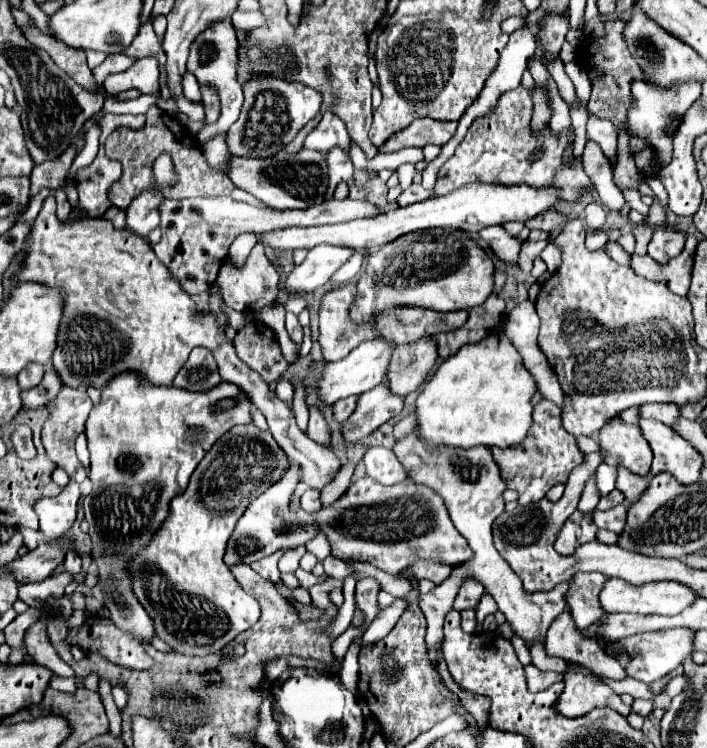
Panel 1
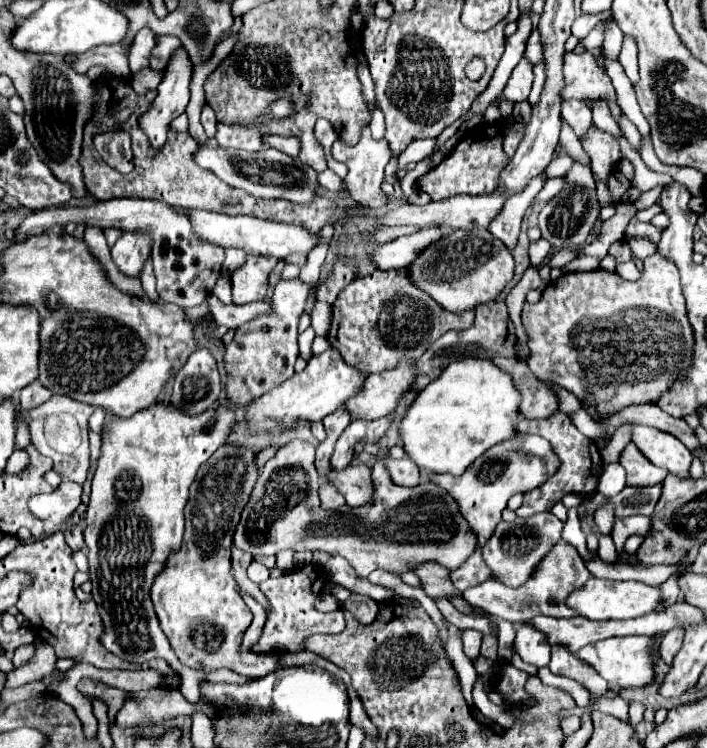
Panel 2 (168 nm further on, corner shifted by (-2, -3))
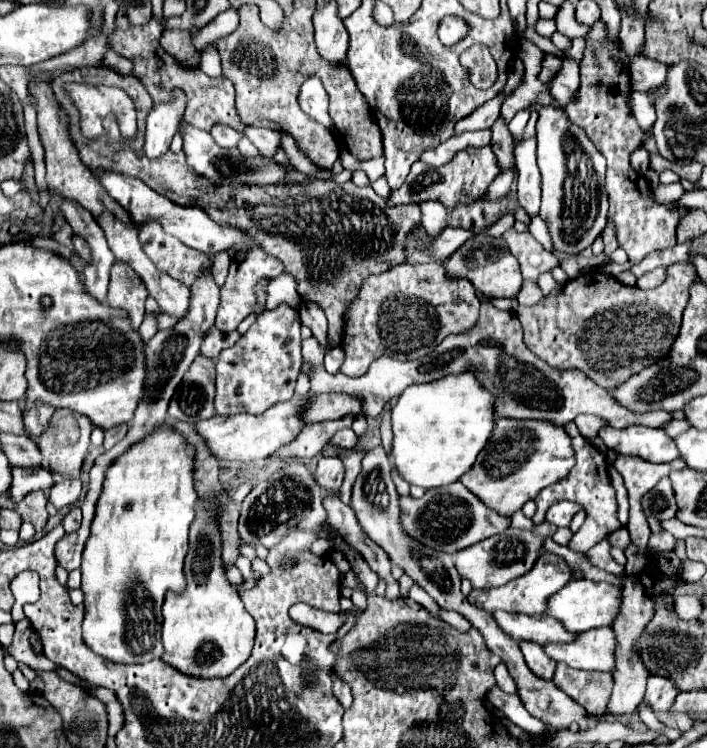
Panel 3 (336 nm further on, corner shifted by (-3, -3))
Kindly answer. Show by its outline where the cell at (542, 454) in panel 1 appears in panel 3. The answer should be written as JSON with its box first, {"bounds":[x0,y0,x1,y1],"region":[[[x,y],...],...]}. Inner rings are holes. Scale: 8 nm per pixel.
{"bounds":[532,422,622,554],"region":[[[566,422],[564,428],[566,428],[568,436],[572,438],[572,448],[574,448],[574,454],[576,454],[576,466],[568,472],[566,478],[562,478],[562,480],[558,480],[556,484],[544,488],[544,490],[534,498],[534,502],[536,502],[538,508],[536,508],[536,514],[532,516],[532,522],[534,522],[534,524],[542,522],[544,516],[546,516],[546,510],[548,510],[552,504],[560,502],[560,500],[572,500],[572,502],[582,504],[582,508],[584,508],[584,512],[586,512],[586,521],[578,532],[573,534],[568,546],[572,548],[572,550],[578,550],[578,552],[584,554],[584,552],[588,552],[594,544],[598,544],[608,532],[618,530],[622,524],[620,524],[618,518],[616,518],[618,506],[616,506],[616,498],[614,498],[614,488],[612,488],[612,484],[610,484],[610,478],[608,478],[606,454],[602,454],[596,446],[592,446],[592,444],[580,434],[580,430],[576,428],[574,422]]]}

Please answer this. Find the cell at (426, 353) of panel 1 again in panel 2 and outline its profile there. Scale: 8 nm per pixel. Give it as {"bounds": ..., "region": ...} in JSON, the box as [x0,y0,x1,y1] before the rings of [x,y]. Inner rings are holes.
{"bounds":[343,360,415,420],"region":[[[403,360],[397,368],[385,370],[379,374],[369,374],[365,378],[365,386],[349,402],[345,402],[343,410],[349,410],[353,418],[361,420],[377,420],[383,416],[389,416],[401,394],[405,394],[415,378],[413,362]]]}

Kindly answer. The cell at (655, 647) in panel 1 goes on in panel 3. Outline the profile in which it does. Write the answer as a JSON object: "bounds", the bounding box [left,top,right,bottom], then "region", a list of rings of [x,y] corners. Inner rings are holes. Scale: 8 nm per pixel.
{"bounds":[544,626,616,672],"region":[[[612,626],[588,630],[578,636],[578,642],[544,646],[546,654],[556,662],[566,662],[580,670],[614,672],[616,668],[616,634]]]}

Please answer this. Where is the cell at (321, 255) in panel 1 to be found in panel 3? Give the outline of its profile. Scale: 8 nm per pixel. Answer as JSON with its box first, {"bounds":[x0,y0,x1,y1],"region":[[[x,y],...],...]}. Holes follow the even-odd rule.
{"bounds":[216,304,302,414],"region":[[[290,304],[258,312],[248,332],[234,346],[222,350],[216,360],[216,414],[262,414],[276,402],[292,398],[296,376],[302,368],[300,326],[300,314]]]}

